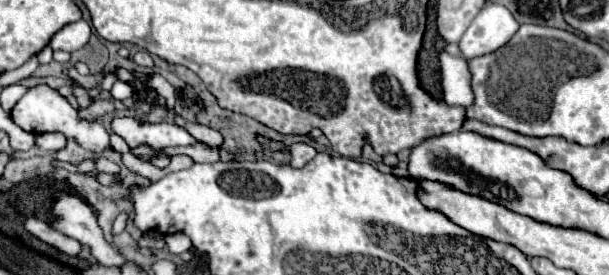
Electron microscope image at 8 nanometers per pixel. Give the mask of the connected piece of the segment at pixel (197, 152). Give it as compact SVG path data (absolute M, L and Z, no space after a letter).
M195 144L195 146L187 146L187 148L167 148L163 150L165 154L169 156L175 156L175 154L187 154L191 156L195 162L217 162L219 160L219 152L217 148L211 148L207 144Z

